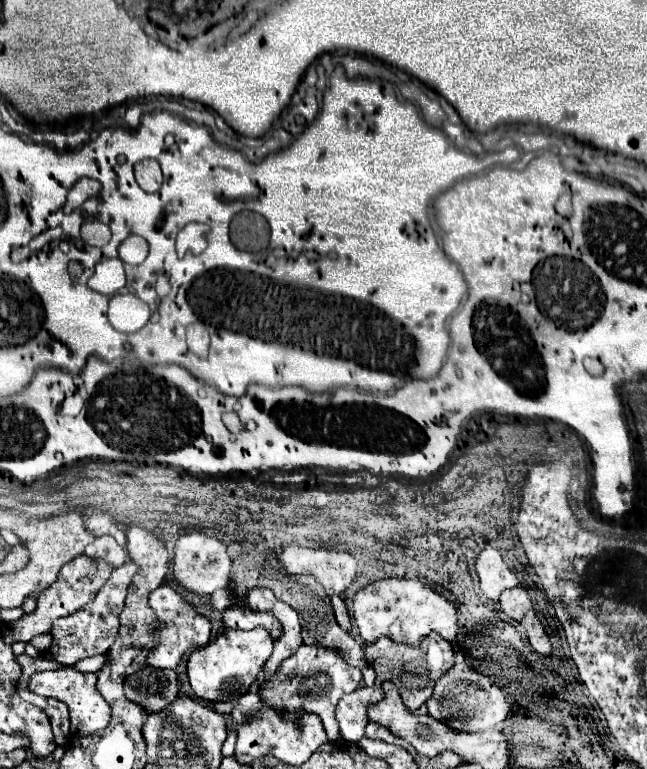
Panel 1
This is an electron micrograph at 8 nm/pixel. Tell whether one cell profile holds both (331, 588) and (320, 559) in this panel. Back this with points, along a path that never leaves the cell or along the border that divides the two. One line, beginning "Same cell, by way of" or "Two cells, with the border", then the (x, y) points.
Same cell, by way of (326, 574)

